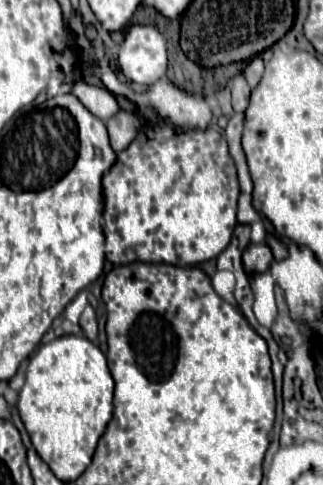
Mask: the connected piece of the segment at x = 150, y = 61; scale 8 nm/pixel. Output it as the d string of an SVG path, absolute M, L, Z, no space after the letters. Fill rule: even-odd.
M130 25L124 33L118 59L122 73L130 81L140 85L154 85L166 75L166 39L156 25Z

